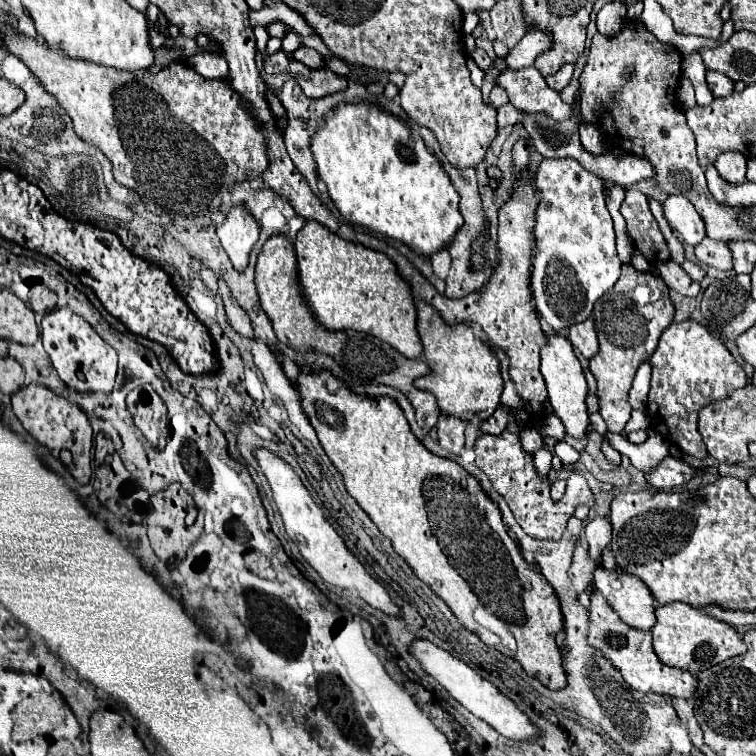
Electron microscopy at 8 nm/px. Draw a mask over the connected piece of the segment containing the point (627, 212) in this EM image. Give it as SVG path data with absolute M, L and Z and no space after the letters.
M629 189L619 211L627 221L629 237L633 239L635 249L639 249L651 265L669 261L667 241L649 209L649 199L641 191Z

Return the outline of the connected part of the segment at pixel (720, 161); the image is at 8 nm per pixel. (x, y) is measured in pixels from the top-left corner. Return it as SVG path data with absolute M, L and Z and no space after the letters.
M721 153L715 161L715 169L727 183L741 185L745 183L745 161L741 153Z

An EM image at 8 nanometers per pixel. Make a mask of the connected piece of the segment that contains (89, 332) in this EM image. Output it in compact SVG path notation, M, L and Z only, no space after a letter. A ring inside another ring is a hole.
M61 307L51 311L41 321L41 341L47 355L53 361L59 377L67 387L87 393L87 391L103 391L111 393L117 377L117 353L111 345L107 345L97 331L79 315L71 313L69 307ZM89 369L89 371L87 371Z

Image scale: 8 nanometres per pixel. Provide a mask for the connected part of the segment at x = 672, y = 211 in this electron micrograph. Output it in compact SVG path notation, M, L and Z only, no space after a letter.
M683 195L667 197L663 203L663 215L669 221L671 229L677 231L685 243L697 245L705 237L703 219L697 215L693 203L689 203L689 199L683 199Z

